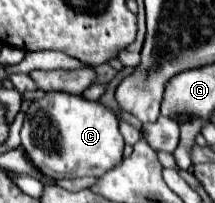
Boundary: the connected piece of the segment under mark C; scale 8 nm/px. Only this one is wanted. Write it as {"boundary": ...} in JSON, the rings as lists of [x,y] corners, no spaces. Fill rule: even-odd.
{"boundary":[[[45,92],[43,98],[37,98],[29,104],[25,110],[25,122],[21,128],[21,146],[29,154],[29,158],[35,162],[35,166],[51,178],[79,178],[79,176],[93,176],[101,178],[107,170],[113,170],[123,160],[123,136],[119,132],[119,118],[117,114],[107,108],[99,100],[87,100],[81,94],[69,94],[69,92]],[[39,130],[59,130],[57,144],[59,152],[51,150],[51,146],[45,148],[45,140],[39,138]]]}

